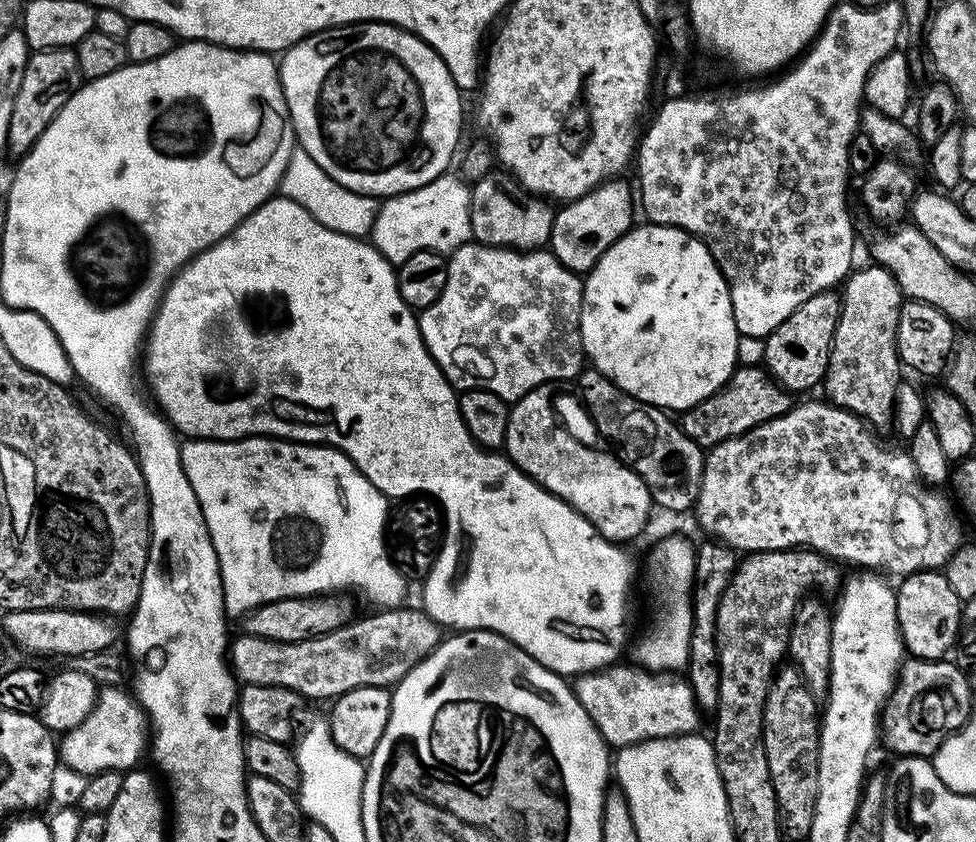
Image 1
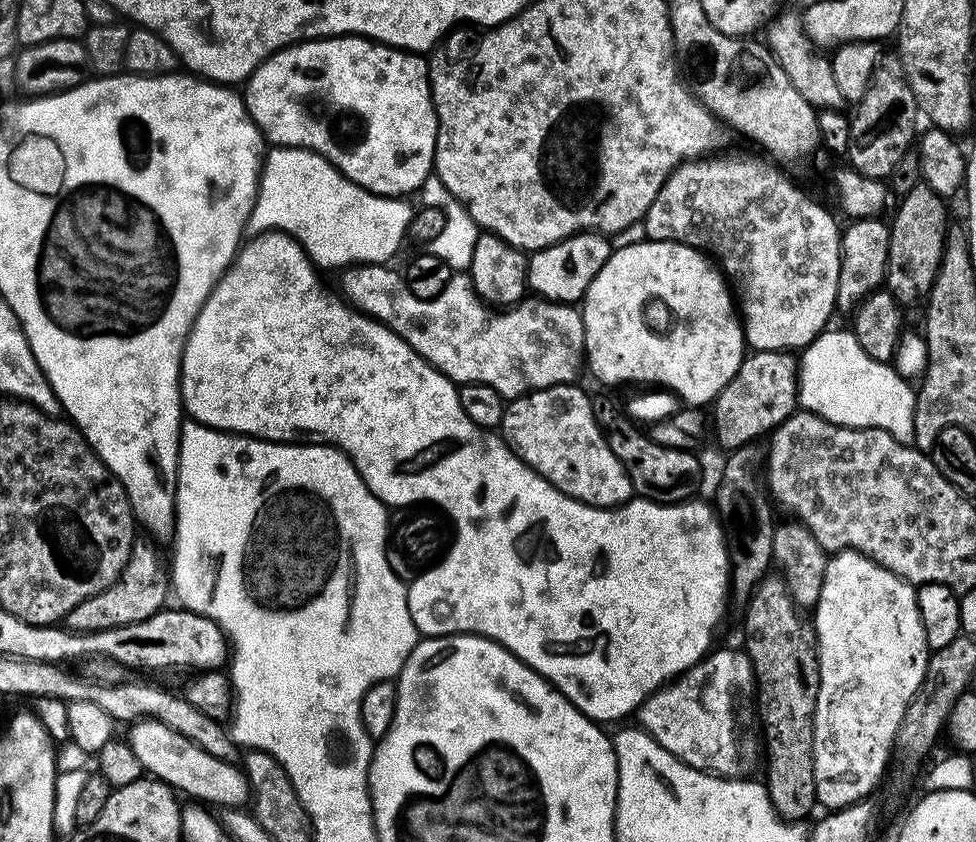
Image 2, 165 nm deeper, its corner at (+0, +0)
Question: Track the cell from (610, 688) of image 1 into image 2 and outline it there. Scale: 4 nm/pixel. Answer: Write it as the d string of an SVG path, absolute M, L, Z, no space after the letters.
M717 650L708 653L683 676L648 696L638 709L639 727L691 768L738 778L749 773L752 762L746 756L740 757L734 724L734 685L749 685L752 667L745 653Z

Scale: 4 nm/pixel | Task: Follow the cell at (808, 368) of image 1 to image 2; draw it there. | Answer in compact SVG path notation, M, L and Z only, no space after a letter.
M791 351L758 352L745 355L740 368L734 374L731 382L720 391L714 401L716 409L712 412L712 424L716 427L716 440L727 450L743 448L745 444L753 443L765 432L771 433L780 423L798 408L798 360Z

